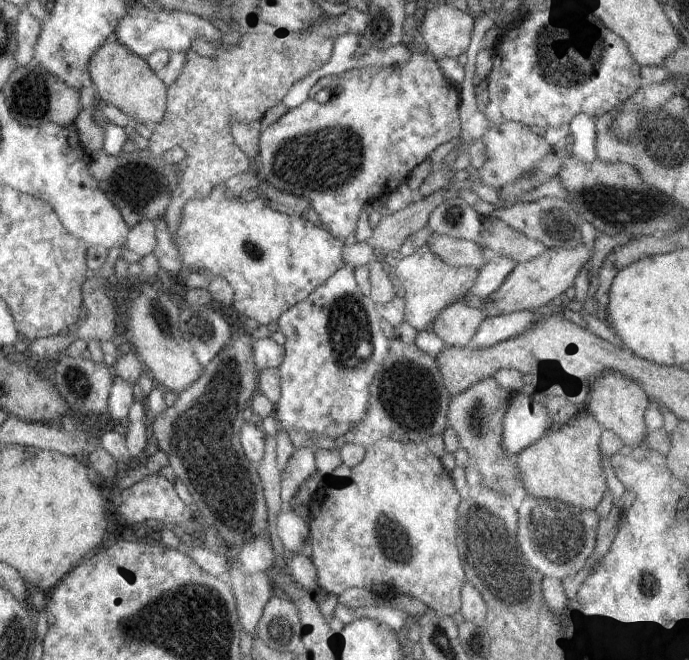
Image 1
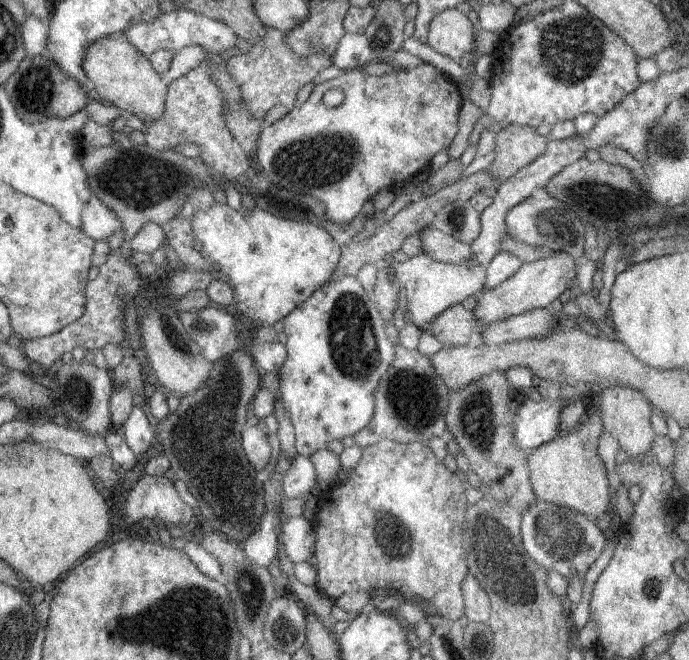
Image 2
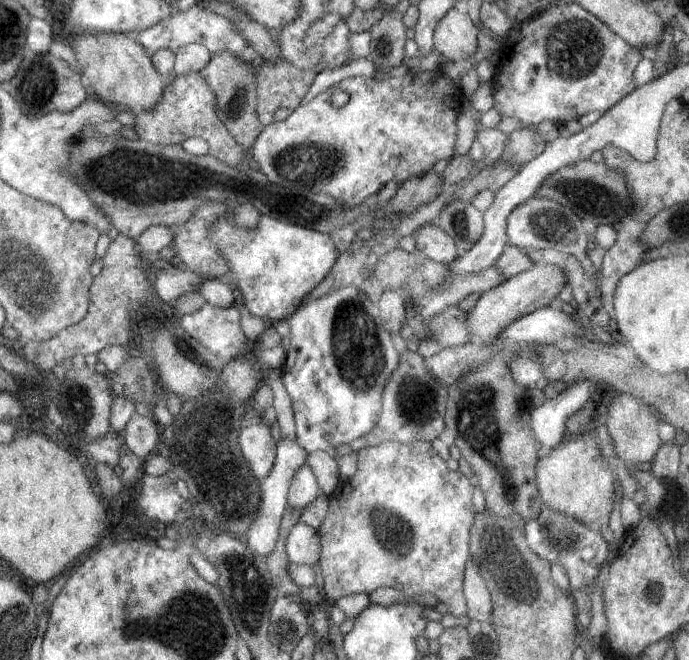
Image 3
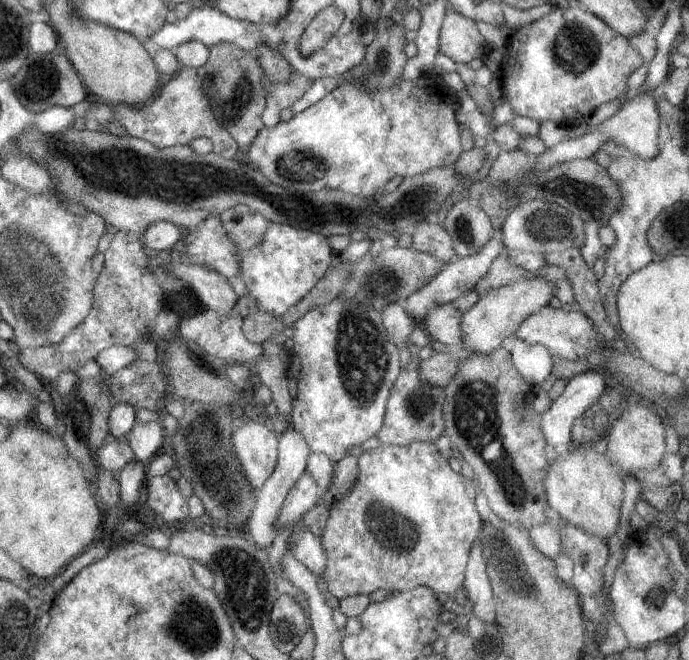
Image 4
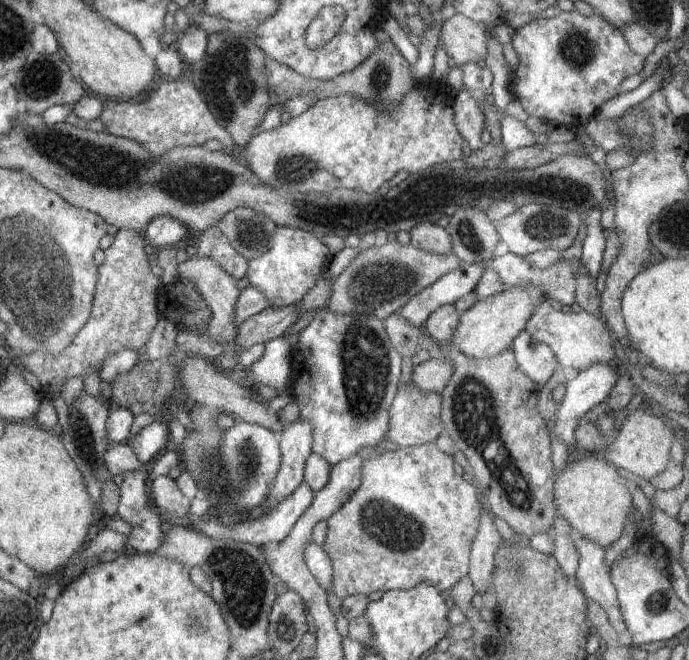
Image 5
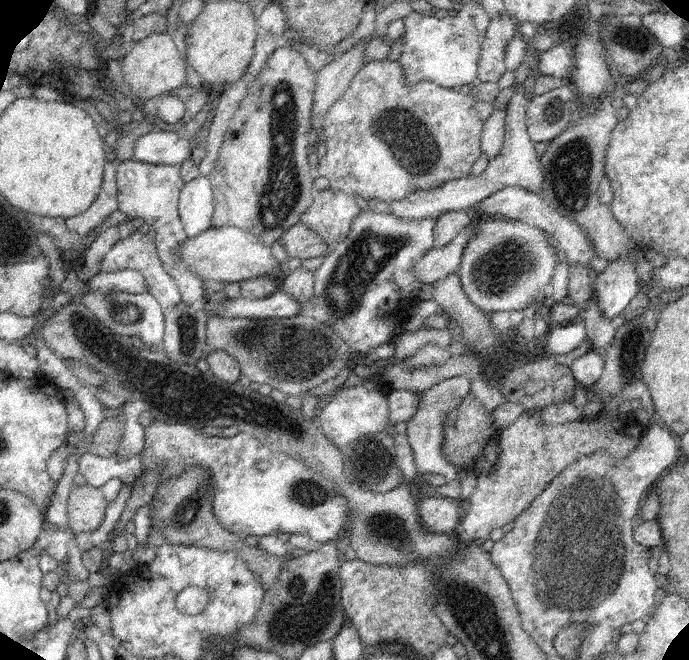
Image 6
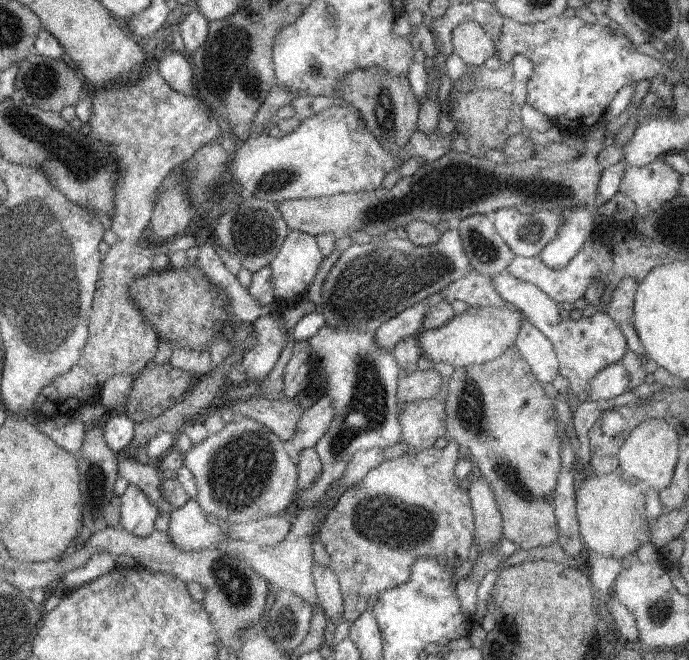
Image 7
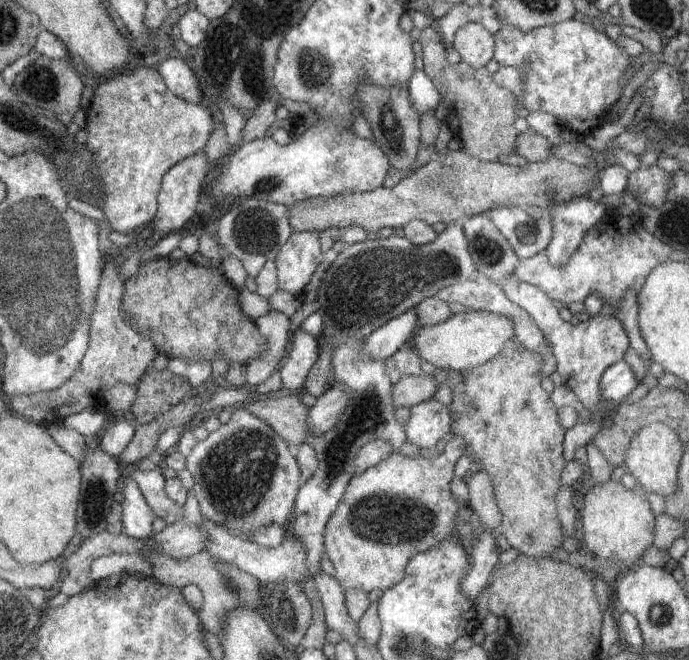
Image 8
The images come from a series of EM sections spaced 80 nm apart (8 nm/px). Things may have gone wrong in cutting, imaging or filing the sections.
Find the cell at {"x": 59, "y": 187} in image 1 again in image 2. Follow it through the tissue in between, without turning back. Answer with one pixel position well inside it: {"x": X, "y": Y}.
{"x": 41, "y": 159}

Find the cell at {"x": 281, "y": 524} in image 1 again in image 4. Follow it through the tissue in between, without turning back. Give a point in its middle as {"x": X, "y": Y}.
{"x": 306, "y": 548}

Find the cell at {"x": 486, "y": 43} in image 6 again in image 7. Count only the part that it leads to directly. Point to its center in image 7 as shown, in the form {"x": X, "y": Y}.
{"x": 365, "y": 632}

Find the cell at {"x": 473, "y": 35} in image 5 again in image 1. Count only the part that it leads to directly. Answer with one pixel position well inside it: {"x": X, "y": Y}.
{"x": 446, "y": 32}

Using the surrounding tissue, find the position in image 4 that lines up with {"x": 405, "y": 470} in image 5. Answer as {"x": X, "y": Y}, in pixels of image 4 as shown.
{"x": 405, "y": 470}

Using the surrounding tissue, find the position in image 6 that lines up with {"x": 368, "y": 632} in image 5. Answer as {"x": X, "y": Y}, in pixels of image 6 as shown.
{"x": 486, "y": 62}

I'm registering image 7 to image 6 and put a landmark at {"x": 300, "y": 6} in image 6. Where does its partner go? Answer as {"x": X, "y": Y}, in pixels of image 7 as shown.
{"x": 556, "y": 580}

